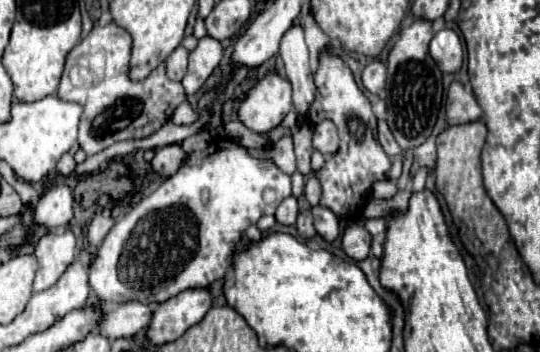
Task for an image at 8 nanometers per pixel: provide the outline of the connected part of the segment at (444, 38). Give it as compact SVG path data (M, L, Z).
M439 30L431 40L429 52L443 72L457 72L463 64L463 46L453 30Z

